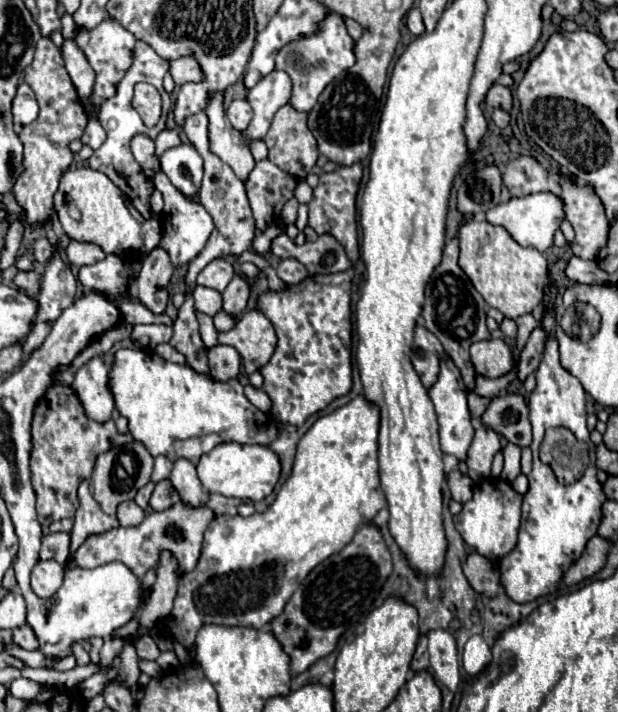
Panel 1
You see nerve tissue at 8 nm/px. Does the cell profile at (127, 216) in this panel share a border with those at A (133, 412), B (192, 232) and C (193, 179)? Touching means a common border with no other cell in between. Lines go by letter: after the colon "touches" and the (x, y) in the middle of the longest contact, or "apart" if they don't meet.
A: apart
B: touches (161, 232)
C: apart

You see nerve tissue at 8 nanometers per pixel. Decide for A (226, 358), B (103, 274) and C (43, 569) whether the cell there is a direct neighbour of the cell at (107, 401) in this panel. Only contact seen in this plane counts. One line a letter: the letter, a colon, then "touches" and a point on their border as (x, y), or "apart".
A: apart
B: apart
C: apart

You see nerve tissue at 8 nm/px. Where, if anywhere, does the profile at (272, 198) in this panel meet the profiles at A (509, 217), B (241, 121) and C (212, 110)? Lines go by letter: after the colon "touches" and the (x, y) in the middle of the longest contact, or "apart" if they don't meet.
A: apart
B: apart
C: touches (250, 171)

